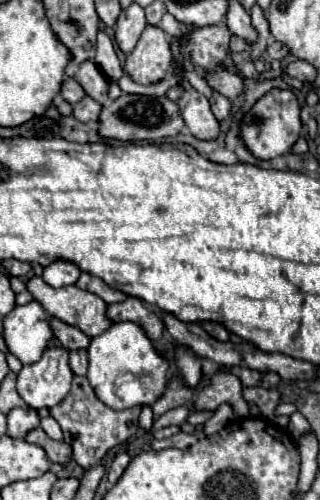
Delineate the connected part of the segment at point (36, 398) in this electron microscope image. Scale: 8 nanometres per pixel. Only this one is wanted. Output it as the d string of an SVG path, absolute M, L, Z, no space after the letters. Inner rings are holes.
M48 348L38 362L34 362L30 366L22 366L22 370L18 374L16 390L30 408L34 408L34 410L52 408L58 402L62 402L62 398L68 394L72 376L74 374L68 366L68 352L64 348ZM50 358L58 360L58 374L54 376L54 380L48 382L42 374L44 374L44 368L48 366Z

